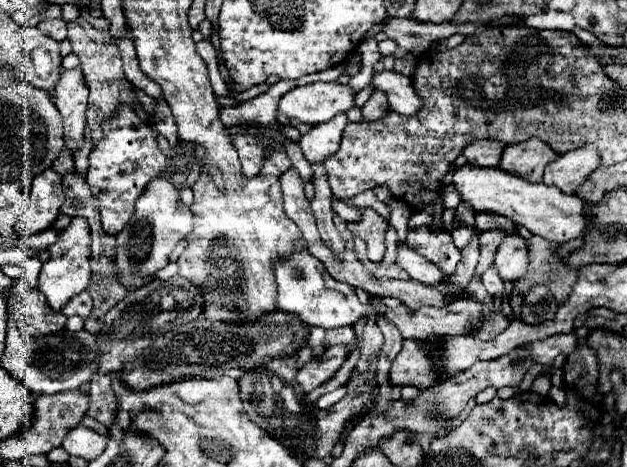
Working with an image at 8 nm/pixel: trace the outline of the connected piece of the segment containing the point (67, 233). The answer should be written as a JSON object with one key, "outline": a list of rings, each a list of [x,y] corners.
{"outline":[[[73,218],[71,224],[65,230],[61,230],[61,240],[57,240],[57,244],[53,244],[53,248],[47,248],[47,250],[49,250],[49,258],[43,262],[43,268],[39,272],[39,292],[47,298],[47,304],[53,310],[63,310],[63,306],[73,296],[77,296],[89,286],[91,236],[89,236],[87,220]]]}

